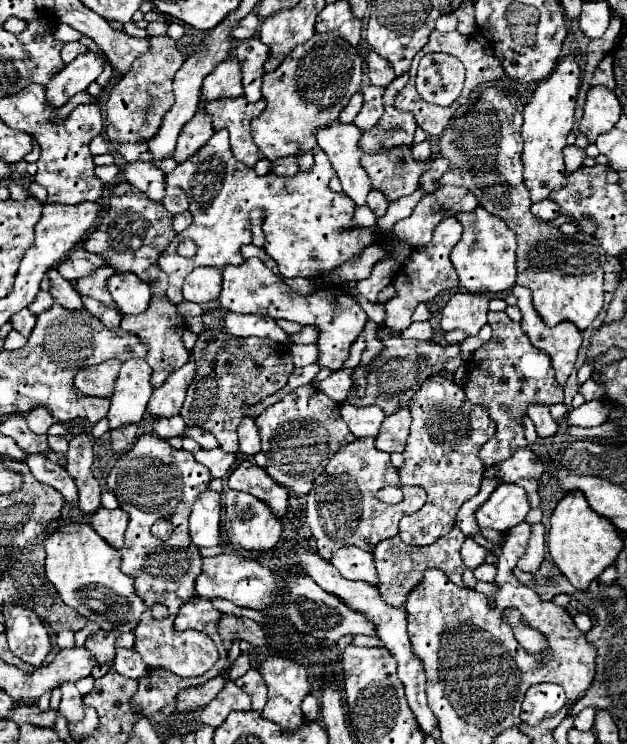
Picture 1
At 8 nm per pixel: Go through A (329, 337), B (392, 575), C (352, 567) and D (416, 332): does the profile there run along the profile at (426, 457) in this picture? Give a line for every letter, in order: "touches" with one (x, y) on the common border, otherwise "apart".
A: apart
B: touches (425, 544)
C: apart
D: apart

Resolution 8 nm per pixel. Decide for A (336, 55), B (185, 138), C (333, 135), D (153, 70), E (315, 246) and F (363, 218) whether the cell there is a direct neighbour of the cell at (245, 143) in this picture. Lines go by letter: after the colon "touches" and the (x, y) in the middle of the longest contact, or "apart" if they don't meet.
A: touches (250, 128)
B: touches (211, 120)
C: apart
D: apart
E: touches (231, 149)
F: apart

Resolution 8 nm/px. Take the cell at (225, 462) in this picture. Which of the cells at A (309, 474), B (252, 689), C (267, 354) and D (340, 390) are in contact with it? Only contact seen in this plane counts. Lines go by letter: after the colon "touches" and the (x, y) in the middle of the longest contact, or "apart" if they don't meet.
A: apart
B: apart
C: touches (226, 450)
D: apart

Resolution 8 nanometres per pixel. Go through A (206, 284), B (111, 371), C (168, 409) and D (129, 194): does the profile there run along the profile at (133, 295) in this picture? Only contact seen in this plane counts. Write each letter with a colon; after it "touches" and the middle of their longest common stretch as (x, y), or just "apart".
A: apart
B: apart
C: apart
D: touches (135, 274)

